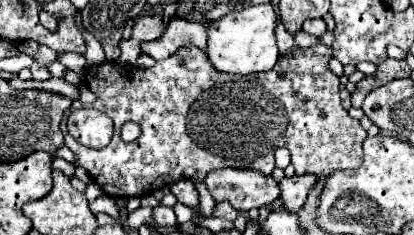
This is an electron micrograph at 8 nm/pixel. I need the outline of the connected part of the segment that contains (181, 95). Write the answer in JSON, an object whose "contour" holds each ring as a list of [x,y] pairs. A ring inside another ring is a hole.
{"contour":[[[317,44],[311,48],[297,48],[293,58],[279,58],[279,64],[269,72],[257,72],[251,76],[229,76],[213,68],[205,52],[195,46],[181,48],[171,58],[157,62],[153,68],[123,66],[119,62],[103,62],[91,66],[85,72],[87,88],[97,96],[95,108],[105,112],[115,122],[115,134],[109,146],[101,150],[85,148],[79,142],[65,140],[77,154],[77,166],[83,166],[91,178],[101,186],[101,190],[115,198],[141,198],[141,206],[157,206],[159,200],[153,194],[159,188],[173,184],[175,180],[203,182],[211,170],[231,166],[249,168],[265,176],[271,176],[275,168],[275,150],[287,148],[291,152],[291,162],[295,174],[315,174],[325,180],[333,170],[359,168],[363,162],[363,140],[367,132],[359,120],[351,118],[341,106],[339,98],[339,76],[329,70],[329,60],[333,58],[333,48]],[[125,122],[137,122],[141,126],[141,136],[135,142],[123,142],[119,128]]]}

